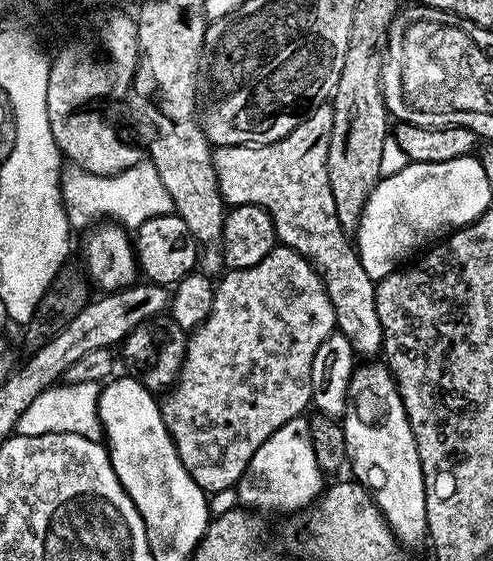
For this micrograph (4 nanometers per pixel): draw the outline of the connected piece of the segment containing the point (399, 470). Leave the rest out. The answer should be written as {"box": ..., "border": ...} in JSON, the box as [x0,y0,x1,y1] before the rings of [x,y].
{"box":[341,360,427,542],"border":[[[379,360],[356,365],[347,397],[347,413],[341,419],[350,477],[371,494],[385,516],[396,542],[424,541],[427,538],[425,480],[417,456],[417,440],[407,419],[405,404],[395,387],[395,375]]]}

